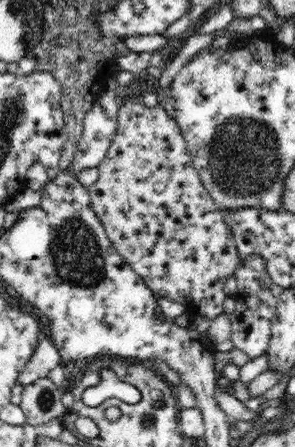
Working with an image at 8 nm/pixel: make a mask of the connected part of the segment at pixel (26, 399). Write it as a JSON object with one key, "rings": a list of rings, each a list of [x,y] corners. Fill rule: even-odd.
{"rings":[[[49,378],[31,385],[25,385],[22,391],[20,409],[24,414],[24,422],[31,426],[43,426],[62,418],[67,410],[61,404],[63,387],[56,388]]]}

